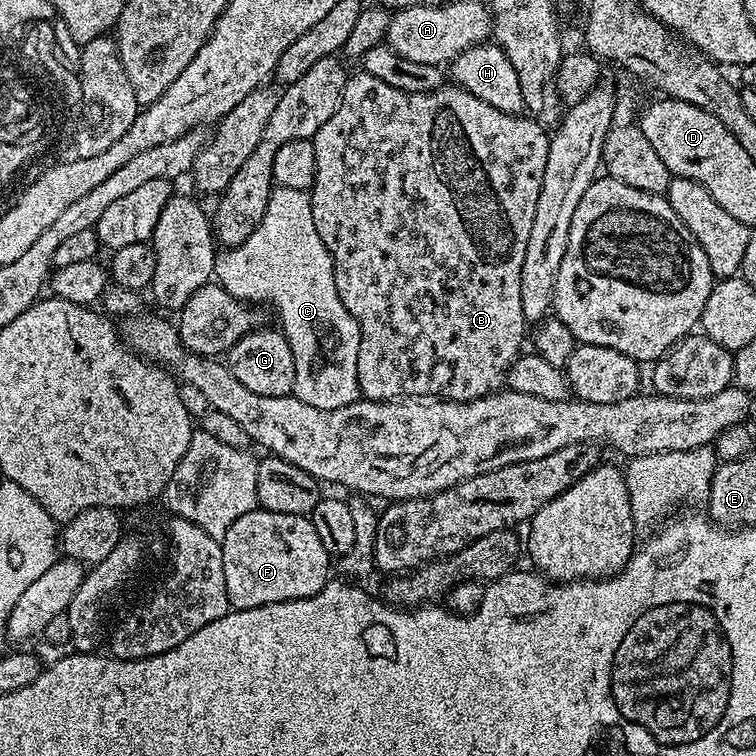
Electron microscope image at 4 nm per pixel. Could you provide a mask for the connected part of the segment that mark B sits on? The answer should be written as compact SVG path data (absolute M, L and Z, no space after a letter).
M363 70L349 75L338 110L330 114L322 130L311 138L316 173L310 195L318 238L322 238L328 257L332 259L338 298L358 329L358 386L363 399L394 400L403 394L408 398L477 400L505 387L508 371L522 354L523 348L520 347L526 344L526 321L522 314L522 261L526 258L526 242L530 239L530 226L538 206L538 190L542 190L549 139L544 125L537 120L524 114L511 116L502 110L494 110L490 102L474 98L474 94L464 88L445 86L432 92L410 94L406 90L394 90L394 86Z

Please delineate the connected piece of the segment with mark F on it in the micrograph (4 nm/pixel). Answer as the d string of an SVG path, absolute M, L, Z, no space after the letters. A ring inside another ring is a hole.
M263 510L242 514L242 518L226 530L220 549L228 602L236 610L305 600L317 596L330 580L330 553L322 546L318 530L314 530L308 516Z

